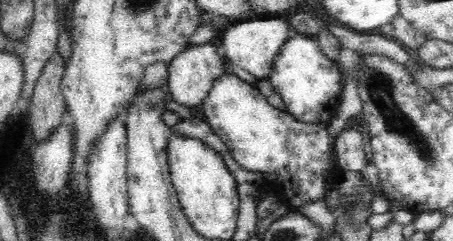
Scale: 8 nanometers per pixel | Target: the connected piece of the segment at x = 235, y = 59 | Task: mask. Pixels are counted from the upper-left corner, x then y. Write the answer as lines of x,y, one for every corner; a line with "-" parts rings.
248,18
230,24
220,34
221,48
224,49
224,58
234,66
240,66
255,76
256,79
266,79
271,75
274,59
282,44
288,39
290,32
288,24
282,18
268,18
268,20
256,20

